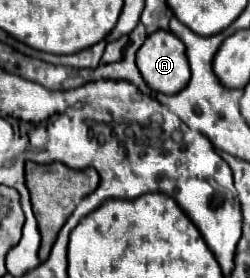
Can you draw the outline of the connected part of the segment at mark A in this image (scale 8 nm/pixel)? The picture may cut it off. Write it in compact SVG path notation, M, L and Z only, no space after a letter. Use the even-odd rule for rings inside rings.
M154 31L136 53L136 63L154 91L178 93L190 81L184 43L172 31Z

